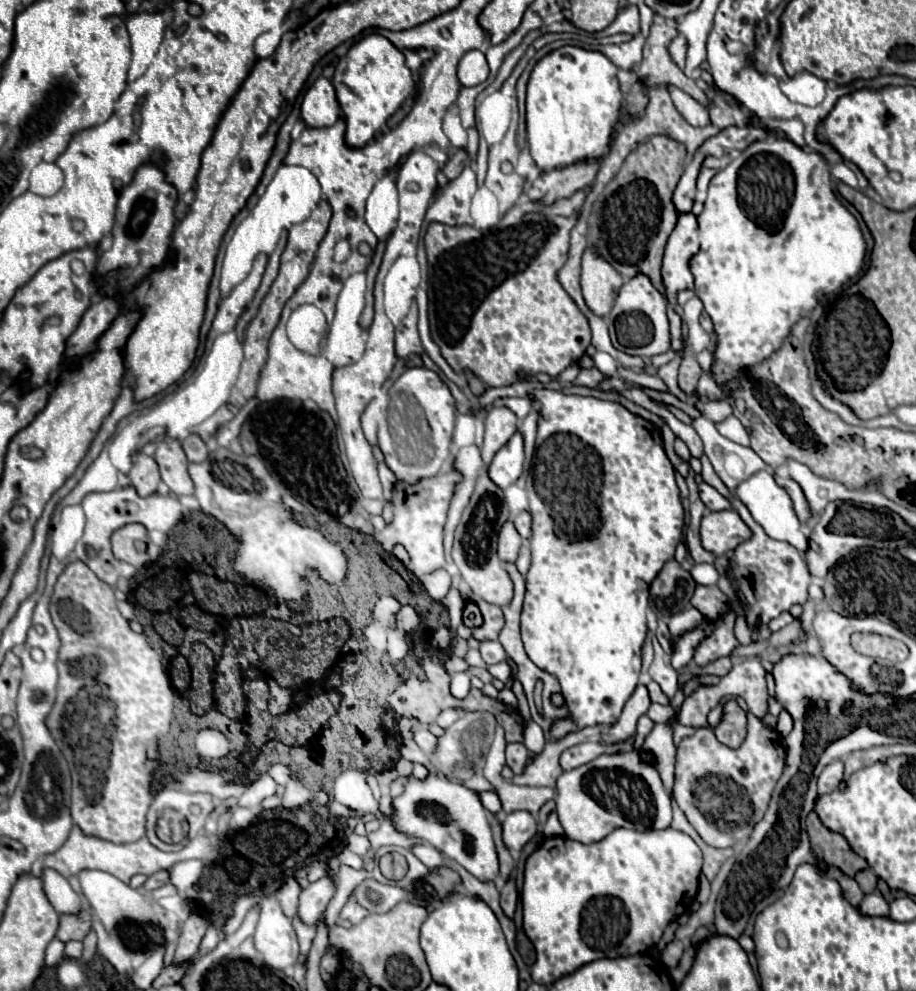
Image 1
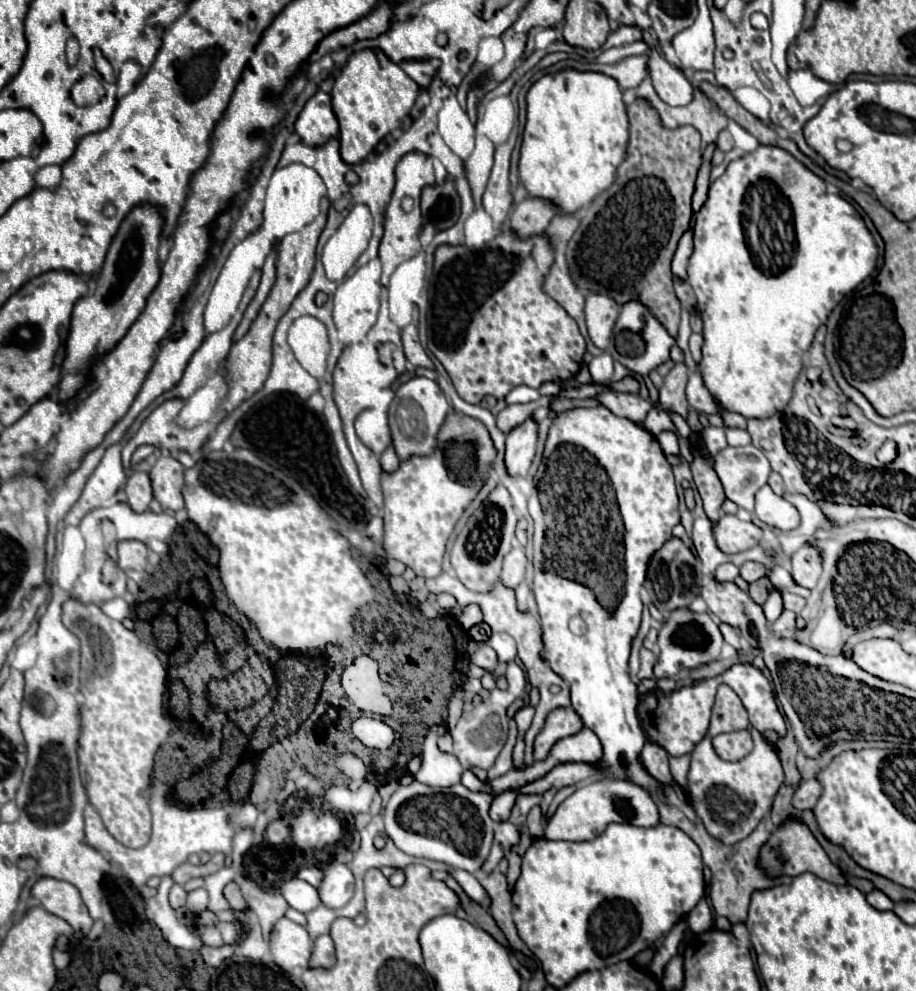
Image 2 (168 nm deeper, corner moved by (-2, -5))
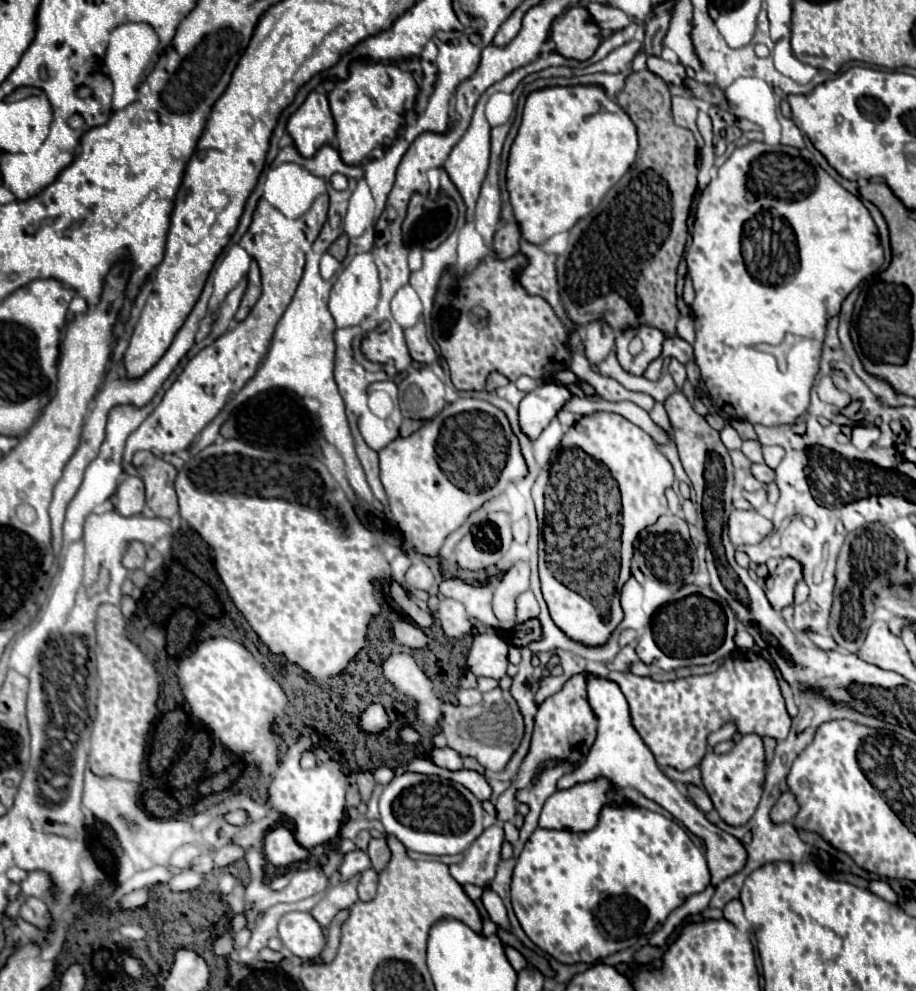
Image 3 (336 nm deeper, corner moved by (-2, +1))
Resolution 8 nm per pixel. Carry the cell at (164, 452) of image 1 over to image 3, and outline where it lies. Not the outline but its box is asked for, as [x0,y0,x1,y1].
[143,457,179,519]

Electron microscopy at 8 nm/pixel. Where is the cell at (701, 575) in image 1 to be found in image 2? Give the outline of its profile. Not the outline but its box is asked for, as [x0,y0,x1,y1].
[715,563,739,581]

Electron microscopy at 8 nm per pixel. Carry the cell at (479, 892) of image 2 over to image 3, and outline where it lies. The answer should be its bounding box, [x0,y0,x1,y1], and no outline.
[481,889,511,929]

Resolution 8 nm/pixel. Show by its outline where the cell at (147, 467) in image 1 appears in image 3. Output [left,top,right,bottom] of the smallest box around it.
[117,475,145,515]

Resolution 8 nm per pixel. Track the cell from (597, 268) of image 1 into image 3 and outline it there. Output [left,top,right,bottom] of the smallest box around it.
[585,319,615,363]

